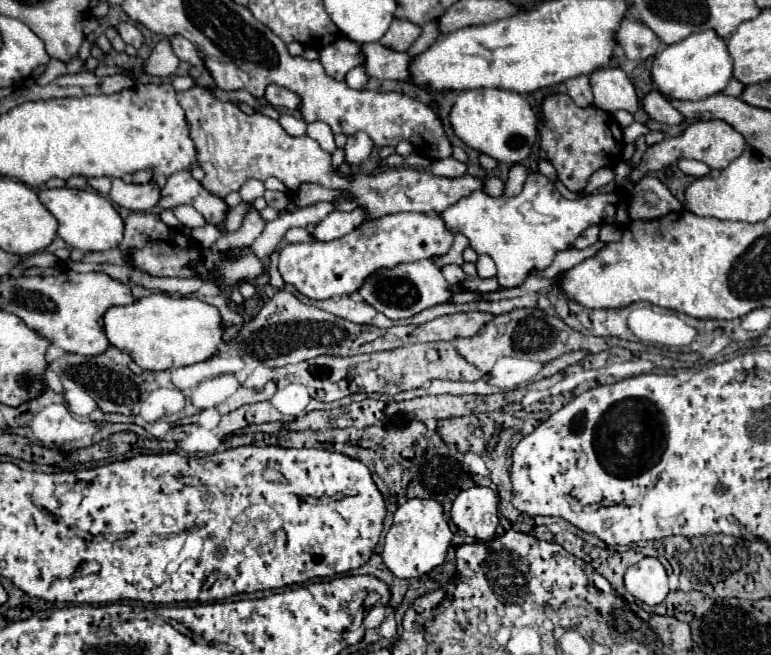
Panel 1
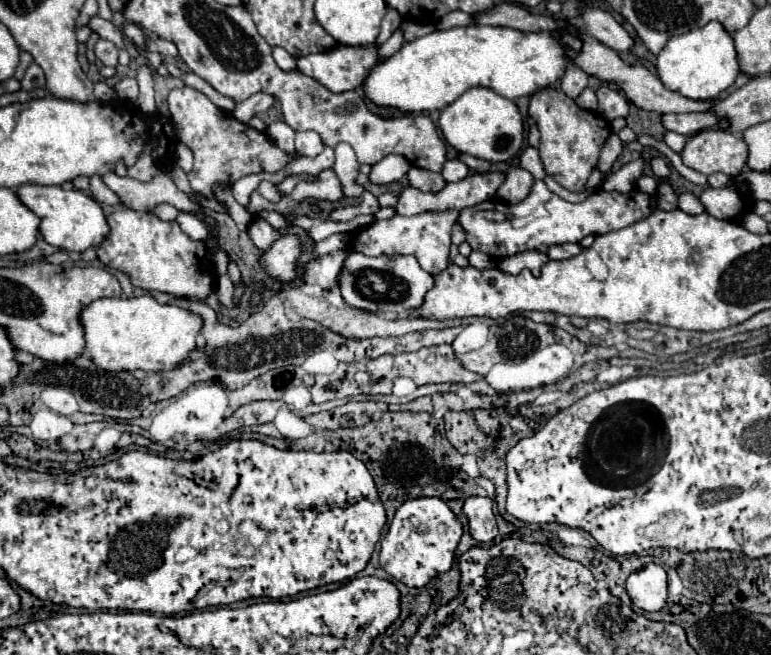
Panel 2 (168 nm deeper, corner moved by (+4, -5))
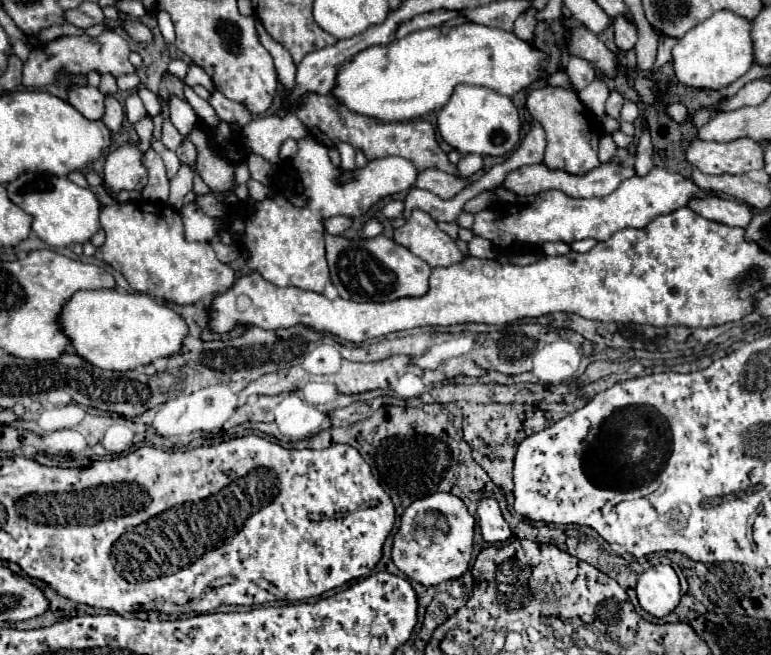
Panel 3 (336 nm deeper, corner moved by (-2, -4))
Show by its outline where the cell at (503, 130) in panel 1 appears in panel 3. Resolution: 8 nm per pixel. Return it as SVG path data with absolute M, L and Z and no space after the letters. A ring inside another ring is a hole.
M457 86L449 102L439 110L437 128L441 138L463 154L505 156L521 140L521 120L511 98L481 86Z

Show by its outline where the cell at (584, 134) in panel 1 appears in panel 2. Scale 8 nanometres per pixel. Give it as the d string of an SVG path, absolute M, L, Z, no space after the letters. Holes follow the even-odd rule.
M559 89L535 91L529 101L529 115L535 119L537 129L541 133L539 153L545 165L545 173L569 191L583 191L591 171L597 165L599 153L611 133L609 123L601 115L577 107L575 101Z

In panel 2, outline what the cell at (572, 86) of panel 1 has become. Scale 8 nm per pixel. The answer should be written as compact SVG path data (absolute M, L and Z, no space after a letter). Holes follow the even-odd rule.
M567 63L567 67L565 67L565 73L563 73L563 77L561 77L561 89L563 89L563 93L567 95L567 97L571 97L571 99L575 99L585 87L587 87L587 73L583 71L583 69L579 69L579 67L575 67L573 63Z

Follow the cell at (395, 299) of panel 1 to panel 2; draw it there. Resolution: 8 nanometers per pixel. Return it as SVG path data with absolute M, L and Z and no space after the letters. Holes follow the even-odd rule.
M351 251L347 253L347 259L343 261L343 271L339 273L339 291L345 303L349 303L355 309L371 313L405 315L407 311L423 303L423 297L431 287L433 287L433 277L419 267L413 255L369 257L359 251Z

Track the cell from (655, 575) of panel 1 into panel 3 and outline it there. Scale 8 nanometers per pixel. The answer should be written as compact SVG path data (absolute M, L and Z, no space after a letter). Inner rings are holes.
M659 564L645 570L637 580L637 598L645 612L663 618L679 604L679 578L671 566Z

